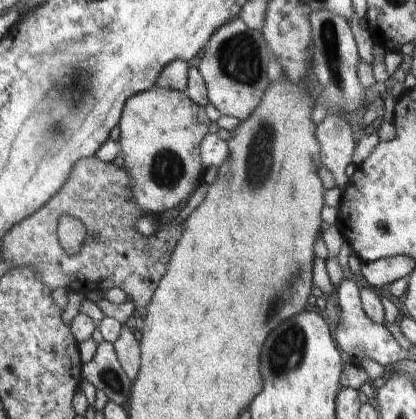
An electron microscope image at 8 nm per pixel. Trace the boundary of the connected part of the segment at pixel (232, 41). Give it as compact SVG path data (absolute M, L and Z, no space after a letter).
M238 16L219 27L211 35L197 66L204 78L209 102L221 114L247 120L259 106L269 85L267 64L272 57L263 35L258 30L251 30Z

